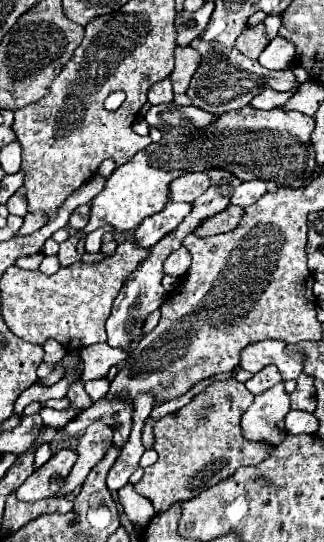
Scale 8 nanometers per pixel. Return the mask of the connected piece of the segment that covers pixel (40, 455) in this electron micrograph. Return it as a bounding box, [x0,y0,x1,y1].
[34,443,53,469]

